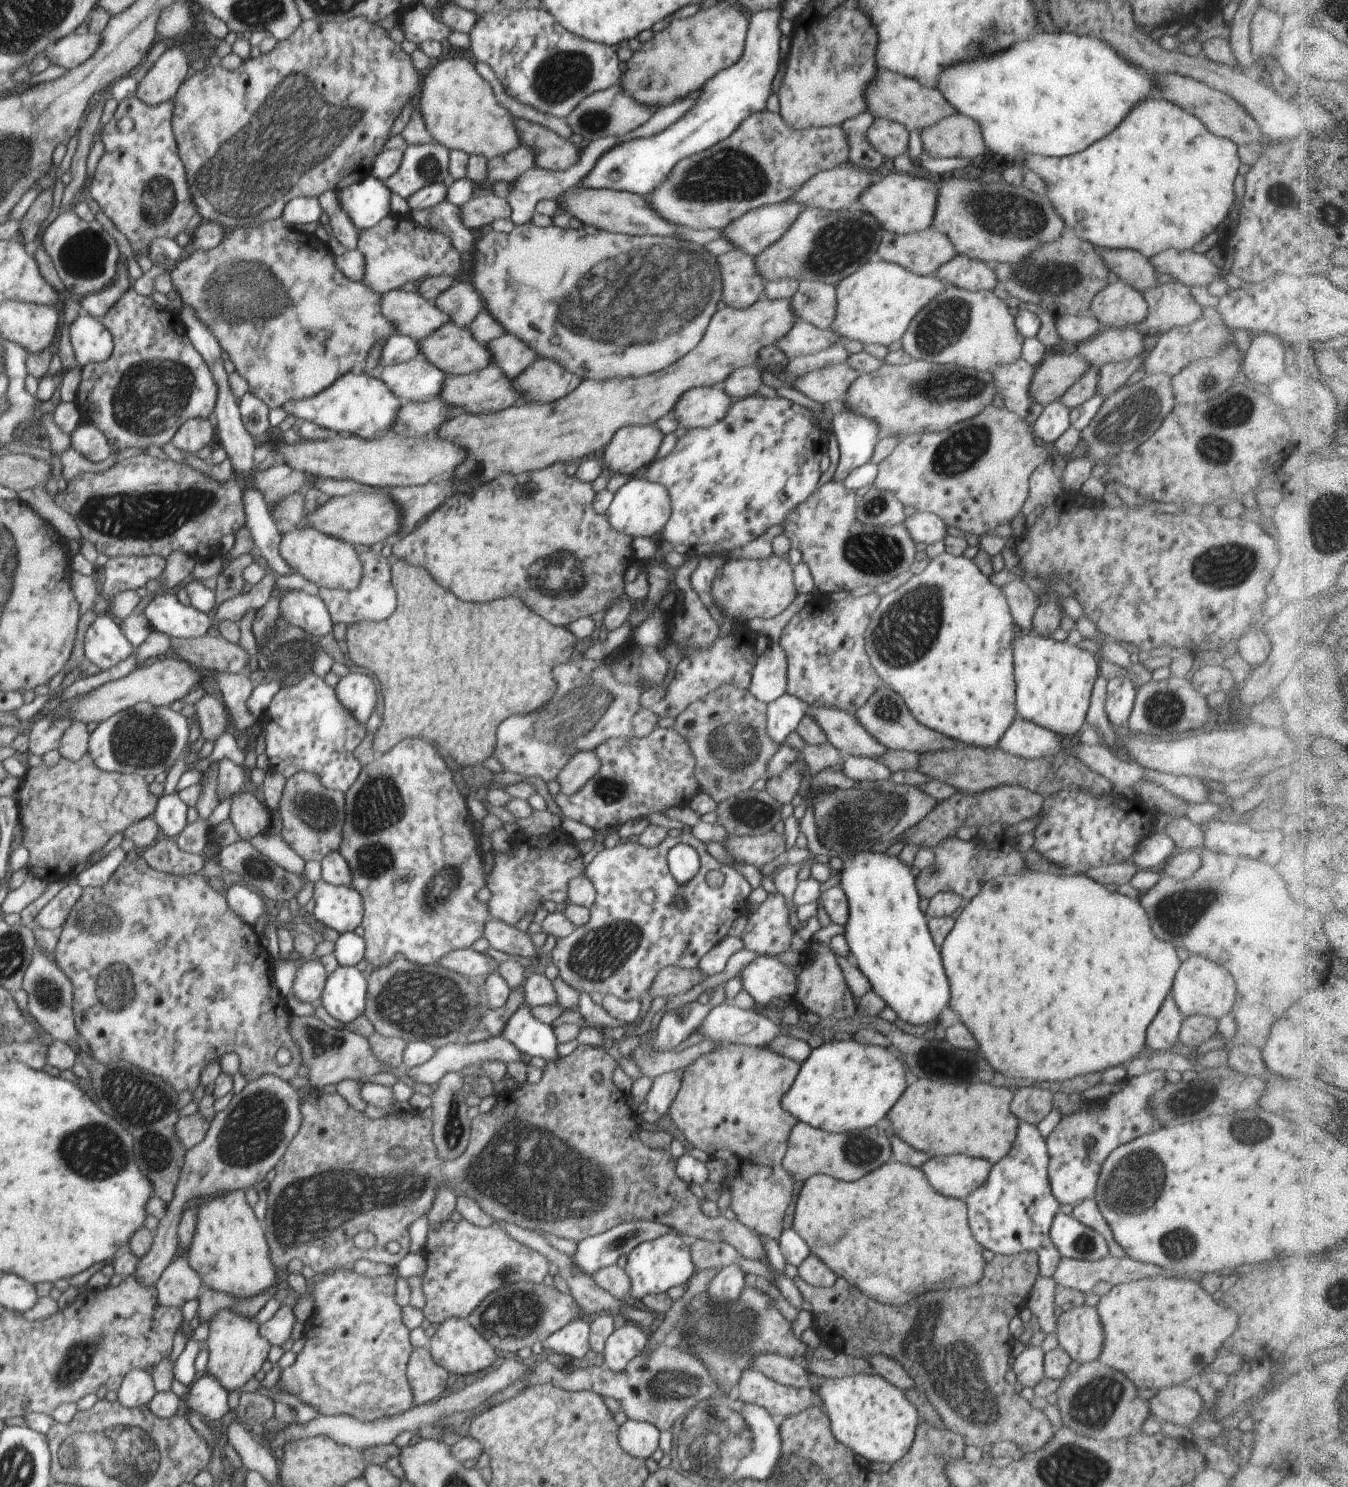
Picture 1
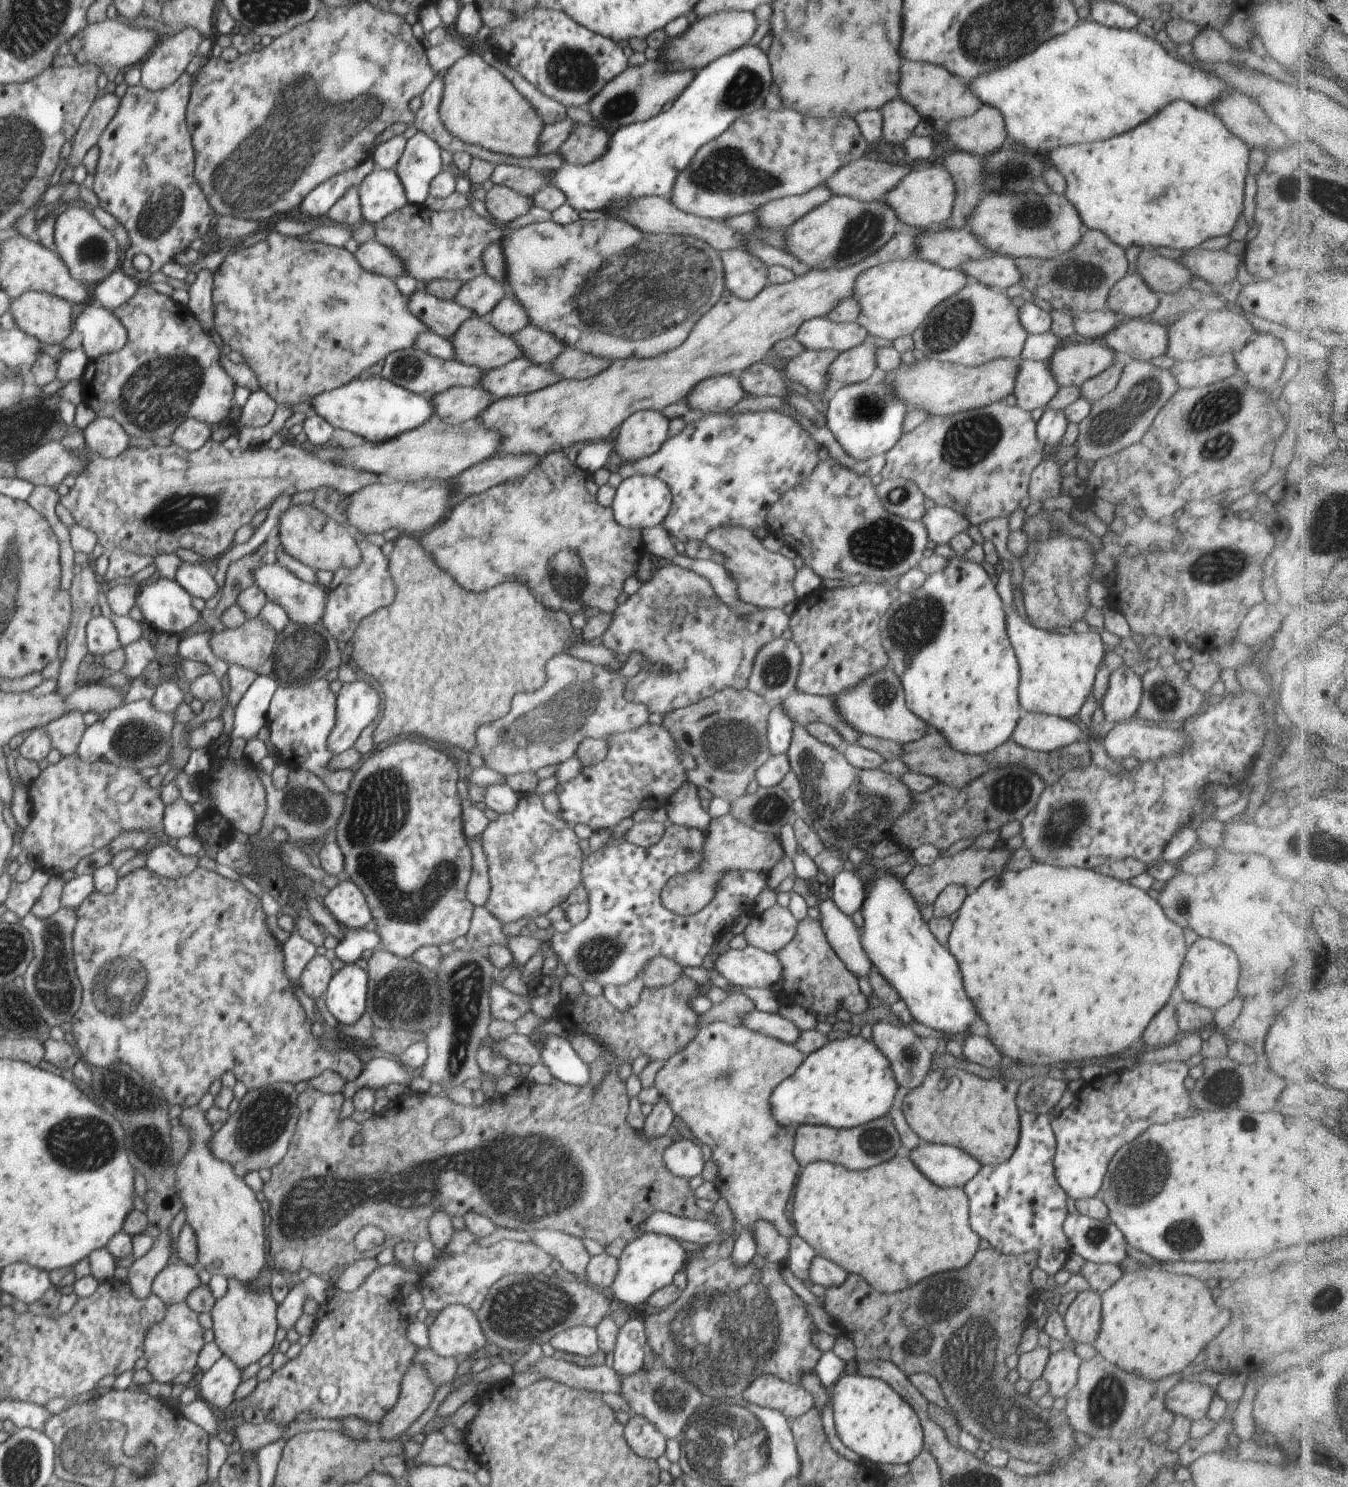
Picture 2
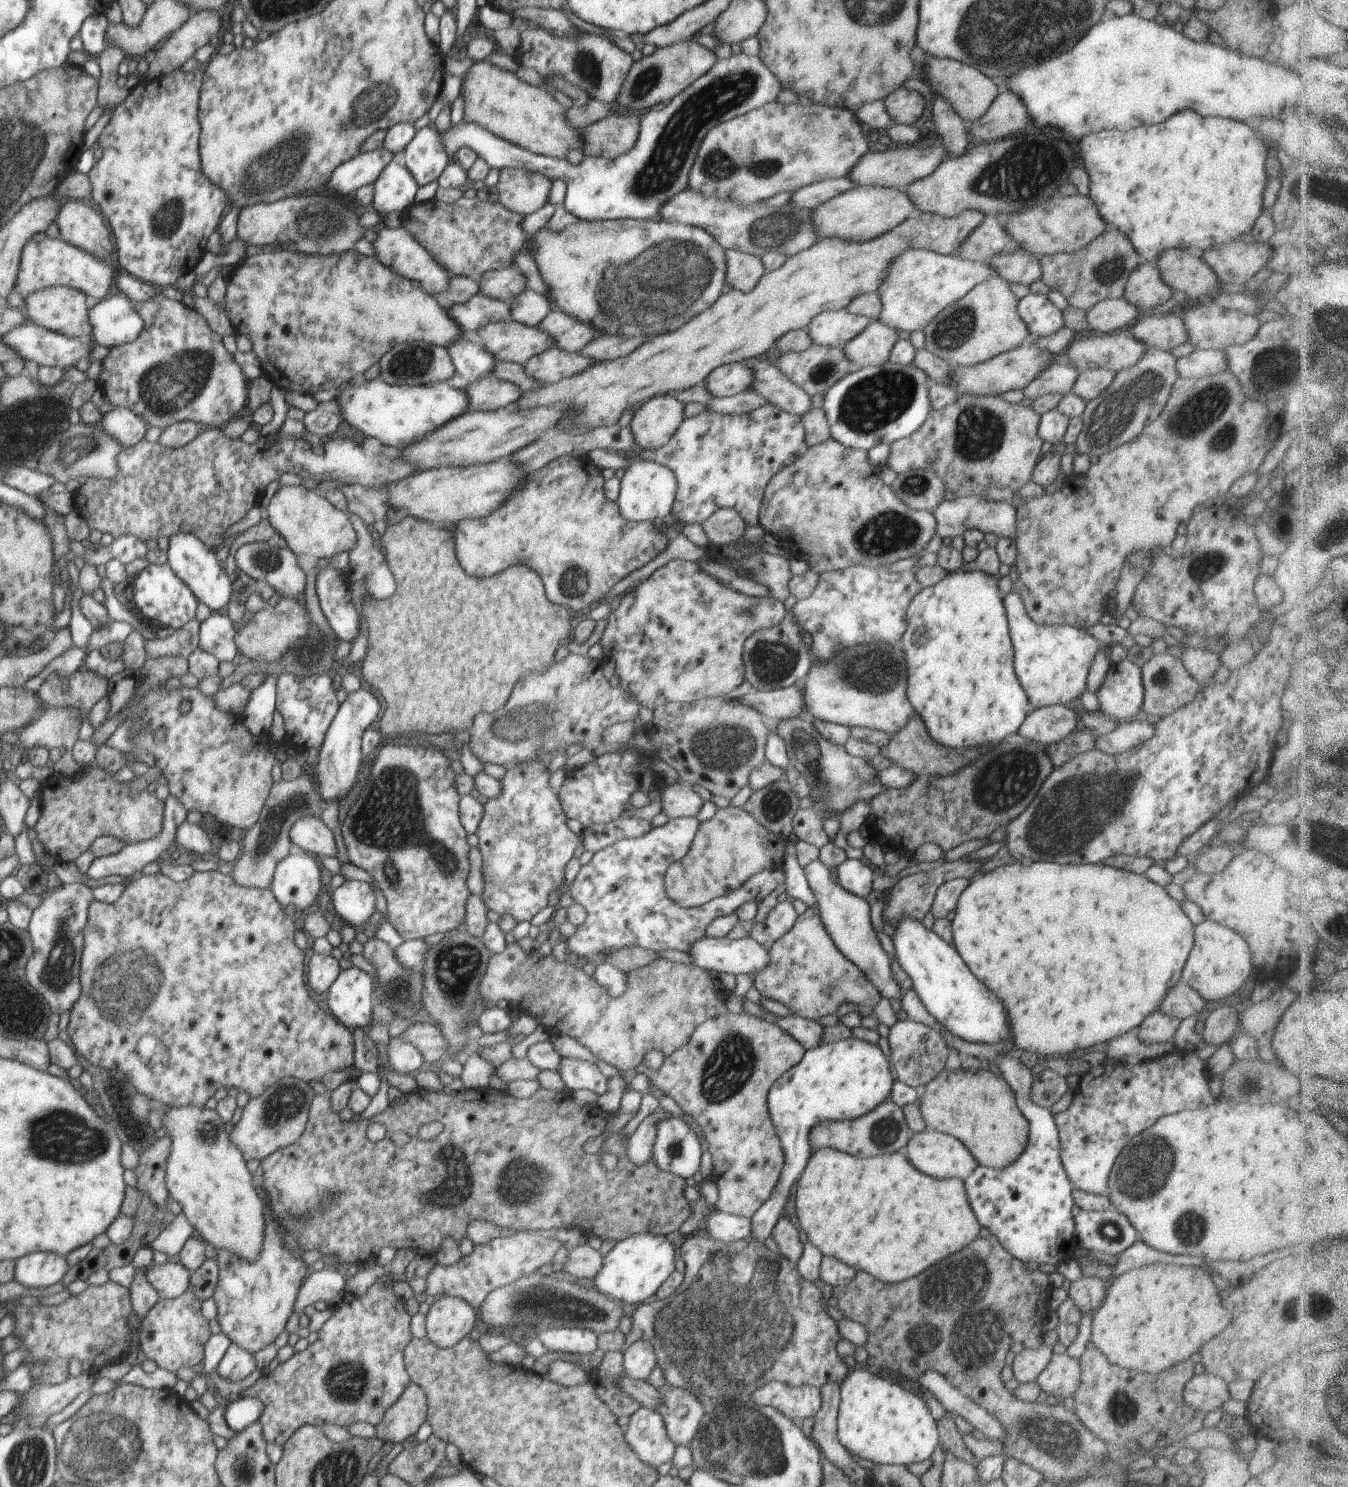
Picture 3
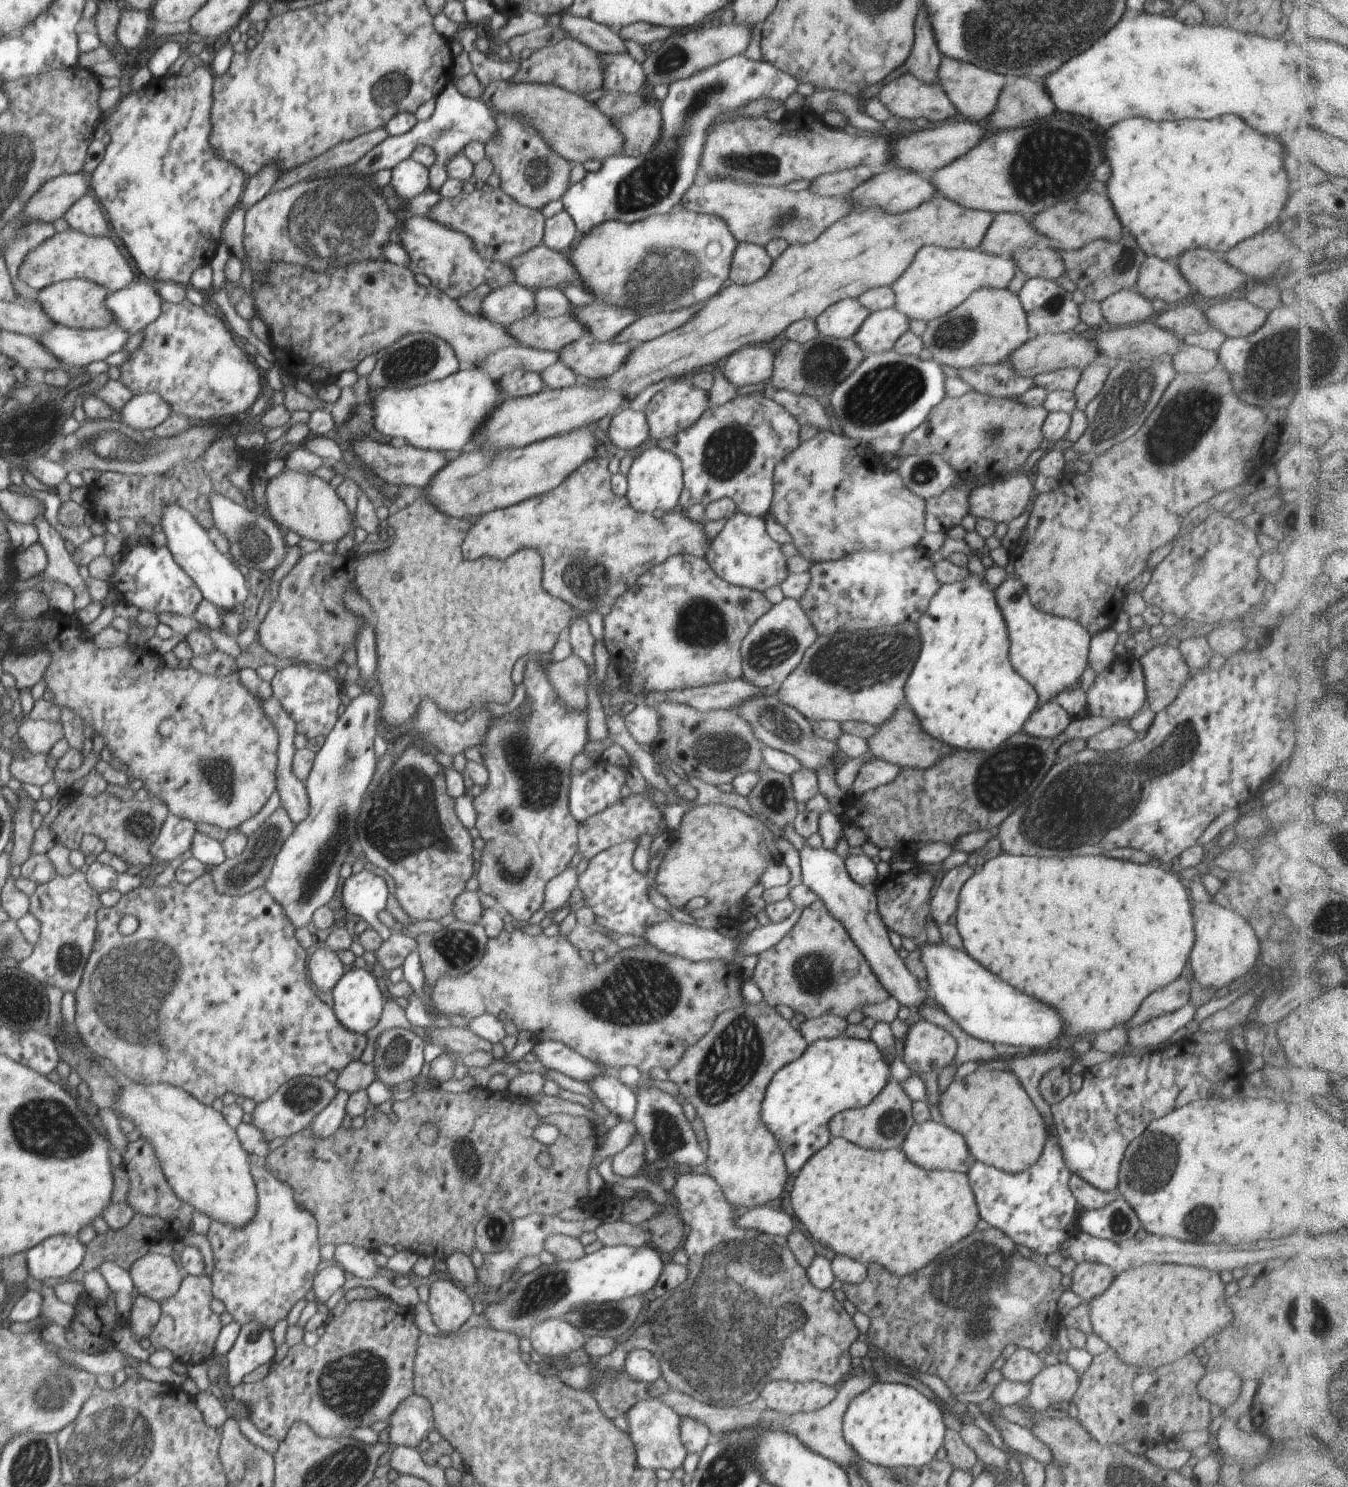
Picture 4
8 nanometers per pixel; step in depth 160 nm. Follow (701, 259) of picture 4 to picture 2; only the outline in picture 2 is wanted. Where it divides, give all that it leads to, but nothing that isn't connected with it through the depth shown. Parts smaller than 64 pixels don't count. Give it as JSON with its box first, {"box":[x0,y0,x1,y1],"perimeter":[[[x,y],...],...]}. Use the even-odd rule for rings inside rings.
{"box":[500,218,725,362],"perimeter":[[[600,218],[594,221],[579,219],[566,225],[548,221],[541,224],[530,224],[520,230],[505,229],[504,234],[503,240],[500,242],[504,260],[506,260],[506,282],[504,284],[508,284],[512,288],[516,300],[522,304],[522,308],[526,308],[530,324],[534,324],[536,328],[540,328],[544,332],[550,332],[556,340],[564,342],[566,347],[578,348],[582,352],[590,352],[590,354],[594,354],[598,358],[606,358],[606,360],[620,362],[624,358],[654,358],[654,356],[660,356],[660,354],[666,354],[666,352],[678,348],[688,337],[692,326],[720,300],[725,289],[723,263],[719,252],[695,236],[646,233],[634,228],[632,224],[616,218],[604,218],[604,220]],[[610,290],[616,290],[614,298],[610,298]],[[612,300],[616,304],[610,304]]]}

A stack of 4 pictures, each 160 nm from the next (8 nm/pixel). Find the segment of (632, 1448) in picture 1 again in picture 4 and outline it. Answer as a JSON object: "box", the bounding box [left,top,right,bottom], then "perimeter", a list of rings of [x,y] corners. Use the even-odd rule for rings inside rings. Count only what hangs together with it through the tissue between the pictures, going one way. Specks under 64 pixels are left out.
{"box":[627,1398,687,1470],"perimeter":[[[650,1398],[637,1402],[627,1413],[629,1422],[628,1433],[634,1443],[634,1452],[637,1452],[637,1465],[643,1469],[666,1468],[676,1470],[683,1465],[687,1450],[682,1444],[679,1435],[681,1416],[665,1405],[658,1398]]]}

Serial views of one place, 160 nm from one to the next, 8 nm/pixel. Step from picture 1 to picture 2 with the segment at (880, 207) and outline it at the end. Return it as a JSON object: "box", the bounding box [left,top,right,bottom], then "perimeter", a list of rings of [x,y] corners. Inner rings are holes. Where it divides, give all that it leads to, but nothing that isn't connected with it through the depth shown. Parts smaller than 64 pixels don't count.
{"box":[884,166,956,229],"perimeter":[[[924,166],[912,169],[906,174],[894,190],[890,190],[884,200],[896,212],[898,219],[914,228],[929,229],[943,226],[944,222],[952,216],[953,202],[956,200],[956,182],[950,172],[941,166]]]}

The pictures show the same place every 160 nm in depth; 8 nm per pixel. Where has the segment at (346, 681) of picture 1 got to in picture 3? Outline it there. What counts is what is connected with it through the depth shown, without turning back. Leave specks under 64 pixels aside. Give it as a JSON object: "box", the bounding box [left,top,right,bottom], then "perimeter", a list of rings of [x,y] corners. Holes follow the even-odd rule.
{"box":[314,688,382,805],"perimeter":[[[362,688],[349,694],[346,700],[339,704],[339,710],[326,732],[325,740],[322,742],[318,763],[314,766],[320,796],[326,805],[332,804],[336,798],[340,802],[342,796],[354,786],[365,757],[361,750],[362,737],[369,726],[378,719],[381,705],[382,703],[375,696]]]}

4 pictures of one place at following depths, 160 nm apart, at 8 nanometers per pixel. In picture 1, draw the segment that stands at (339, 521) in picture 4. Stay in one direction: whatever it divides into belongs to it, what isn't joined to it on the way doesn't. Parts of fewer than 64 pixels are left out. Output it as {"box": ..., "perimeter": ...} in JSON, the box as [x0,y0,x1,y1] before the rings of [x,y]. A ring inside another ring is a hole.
{"box":[279,527,363,590],"perimeter":[[[307,527],[285,533],[281,536],[279,552],[293,573],[304,576],[319,588],[354,590],[360,584],[363,567],[354,545],[340,538],[322,534],[316,528]]]}

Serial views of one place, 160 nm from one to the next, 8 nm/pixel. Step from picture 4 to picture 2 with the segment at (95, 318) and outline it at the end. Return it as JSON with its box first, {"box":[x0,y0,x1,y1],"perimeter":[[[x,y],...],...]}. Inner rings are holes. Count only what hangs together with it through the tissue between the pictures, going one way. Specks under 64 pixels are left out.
{"box":[9,292,74,345],"perimeter":[[[26,292],[25,295],[12,300],[9,311],[12,312],[12,318],[18,328],[22,328],[28,336],[36,336],[44,345],[61,344],[74,329],[70,302],[48,292]]]}

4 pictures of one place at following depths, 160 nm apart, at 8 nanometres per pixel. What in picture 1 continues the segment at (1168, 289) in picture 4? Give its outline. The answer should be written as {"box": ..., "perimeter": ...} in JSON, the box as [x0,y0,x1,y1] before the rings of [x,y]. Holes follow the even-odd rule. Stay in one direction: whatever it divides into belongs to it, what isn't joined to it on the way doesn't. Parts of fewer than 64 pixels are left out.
{"box":[1090,280,1148,327],"perimeter":[[[1124,280],[1107,284],[1090,302],[1091,315],[1102,327],[1141,326],[1148,314],[1142,294]]]}

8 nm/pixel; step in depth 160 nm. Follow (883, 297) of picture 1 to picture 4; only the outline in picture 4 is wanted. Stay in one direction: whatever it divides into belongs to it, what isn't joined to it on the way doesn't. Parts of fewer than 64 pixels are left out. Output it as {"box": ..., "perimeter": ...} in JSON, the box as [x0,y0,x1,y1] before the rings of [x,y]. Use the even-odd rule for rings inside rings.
{"box":[891,244,1017,323],"perimeter":[[[928,244],[920,247],[915,254],[910,266],[898,277],[896,282],[891,284],[891,289],[895,294],[894,308],[909,320],[923,320],[925,323],[935,318],[944,316],[947,312],[954,310],[961,305],[975,290],[982,287],[1003,289],[1014,274],[1016,274],[1017,264],[1010,257],[982,252],[980,249],[952,249],[948,246]]]}

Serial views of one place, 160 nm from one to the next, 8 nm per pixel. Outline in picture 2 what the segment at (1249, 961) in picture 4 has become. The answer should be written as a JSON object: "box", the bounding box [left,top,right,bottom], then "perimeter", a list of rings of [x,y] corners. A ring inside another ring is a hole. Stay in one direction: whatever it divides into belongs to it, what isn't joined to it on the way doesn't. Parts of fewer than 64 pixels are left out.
{"box":[1178,938,1240,1012],"perimeter":[[[1200,938],[1192,944],[1192,948],[1186,954],[1186,960],[1184,960],[1178,978],[1178,988],[1187,1002],[1216,1012],[1239,994],[1240,972],[1240,962],[1234,950],[1214,940]]]}

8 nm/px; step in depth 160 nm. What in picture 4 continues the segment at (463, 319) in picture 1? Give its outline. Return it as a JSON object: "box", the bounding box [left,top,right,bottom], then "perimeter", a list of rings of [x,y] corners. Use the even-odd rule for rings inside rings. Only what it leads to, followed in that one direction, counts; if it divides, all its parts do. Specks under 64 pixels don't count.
{"box":[507,244,580,289],"perimeter":[[[540,244],[536,248],[508,261],[507,267],[513,272],[514,283],[527,289],[541,289],[544,287],[558,287],[564,283],[578,283],[580,286],[579,274],[575,271],[573,264],[567,259],[568,251],[555,251],[546,245]]]}

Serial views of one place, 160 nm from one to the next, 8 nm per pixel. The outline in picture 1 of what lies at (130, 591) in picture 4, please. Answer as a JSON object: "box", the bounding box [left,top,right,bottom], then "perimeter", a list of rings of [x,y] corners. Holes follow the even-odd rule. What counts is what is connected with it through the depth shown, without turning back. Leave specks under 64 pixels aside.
{"box":[143,593,213,639],"perimeter":[[[158,593],[146,606],[143,615],[154,631],[182,639],[205,636],[213,625],[210,614],[204,614],[192,606],[184,606],[176,594]]]}

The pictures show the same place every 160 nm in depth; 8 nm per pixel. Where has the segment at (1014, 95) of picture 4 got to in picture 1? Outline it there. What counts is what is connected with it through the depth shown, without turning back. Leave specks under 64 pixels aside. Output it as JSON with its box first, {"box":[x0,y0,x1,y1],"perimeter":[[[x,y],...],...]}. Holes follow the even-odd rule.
{"box":[921,113,989,162],"perimeter":[[[957,113],[921,131],[923,152],[932,158],[960,158],[968,162],[989,153],[980,124]]]}

